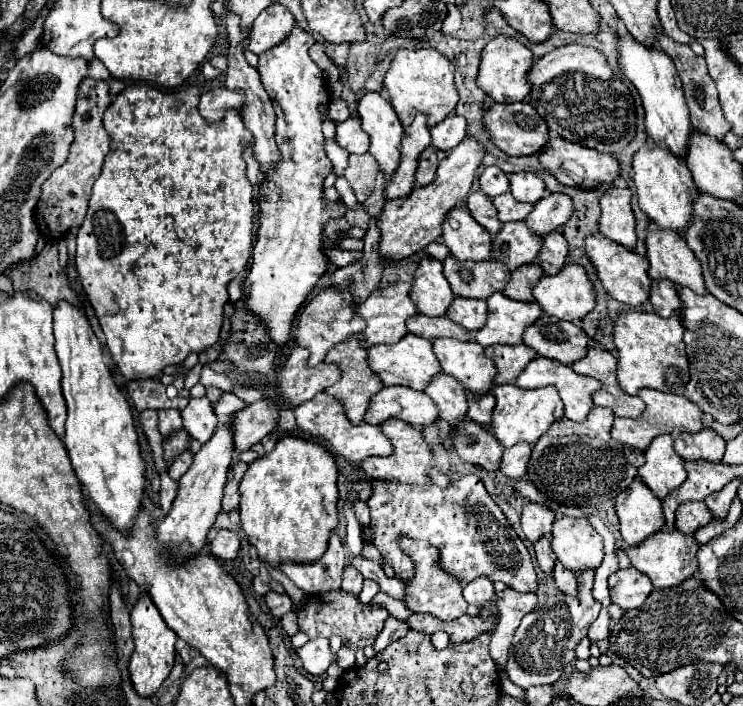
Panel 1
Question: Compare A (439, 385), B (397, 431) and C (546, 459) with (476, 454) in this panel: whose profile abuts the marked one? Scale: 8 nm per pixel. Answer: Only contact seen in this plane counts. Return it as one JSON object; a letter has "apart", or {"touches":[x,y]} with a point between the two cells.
{"A":{"touches":[459,425]},"B":"apart","C":"apart"}

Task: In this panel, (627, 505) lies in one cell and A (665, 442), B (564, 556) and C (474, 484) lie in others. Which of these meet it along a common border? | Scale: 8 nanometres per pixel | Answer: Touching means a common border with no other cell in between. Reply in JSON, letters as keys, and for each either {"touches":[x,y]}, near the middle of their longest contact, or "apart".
{"A":{"touches":[650,489]},"B":"apart","C":"apart"}

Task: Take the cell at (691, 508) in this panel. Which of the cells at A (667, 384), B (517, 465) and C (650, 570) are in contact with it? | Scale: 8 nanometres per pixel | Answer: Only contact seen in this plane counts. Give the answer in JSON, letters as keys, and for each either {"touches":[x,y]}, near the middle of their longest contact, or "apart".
{"A":"apart","B":"apart","C":{"touches":[682,532]}}

